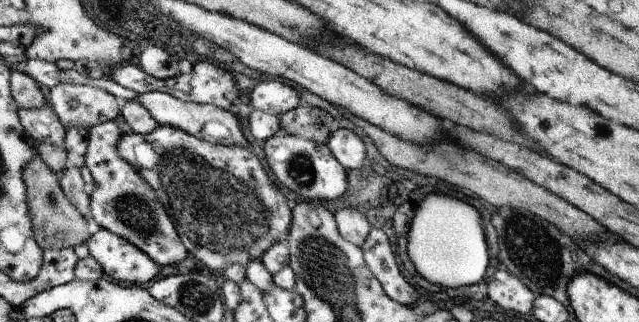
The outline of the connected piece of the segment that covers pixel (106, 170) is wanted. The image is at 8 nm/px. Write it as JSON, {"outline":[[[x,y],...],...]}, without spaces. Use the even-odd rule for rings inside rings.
{"outline":[[[114,120],[98,124],[89,130],[86,166],[94,180],[90,215],[100,228],[135,245],[161,267],[183,262],[189,257],[188,249],[184,247],[179,232],[156,191],[148,183],[148,175],[137,170],[137,167],[121,156],[119,146],[123,135]]]}

